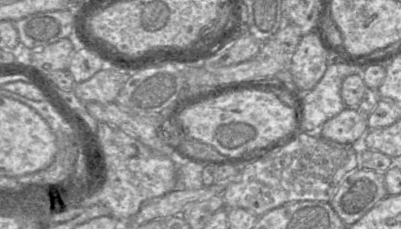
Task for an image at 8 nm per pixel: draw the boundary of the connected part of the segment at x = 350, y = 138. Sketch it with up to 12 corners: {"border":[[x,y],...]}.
{"border":[[345,107],[321,126],[328,142],[359,145],[369,130],[358,108]]}

